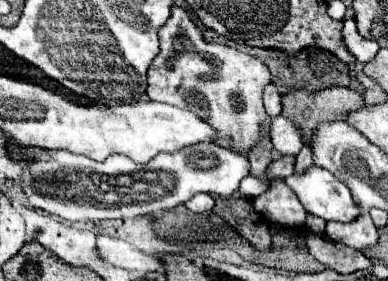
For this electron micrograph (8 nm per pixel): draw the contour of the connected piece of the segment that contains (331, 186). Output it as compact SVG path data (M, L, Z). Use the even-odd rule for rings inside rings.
M312 164L310 170L304 170L302 174L294 172L284 182L294 190L308 214L340 222L350 222L358 216L348 186L334 178L326 168Z

